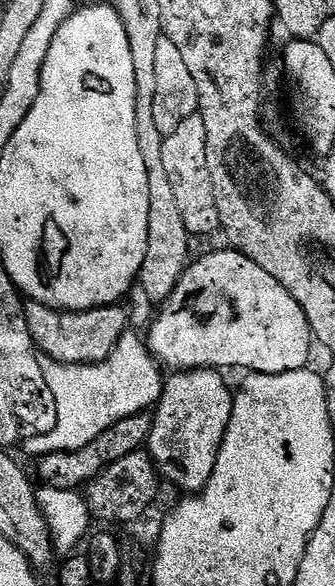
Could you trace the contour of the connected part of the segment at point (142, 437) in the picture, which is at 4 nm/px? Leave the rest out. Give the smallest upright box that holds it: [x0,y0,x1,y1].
[36,410,153,490]

